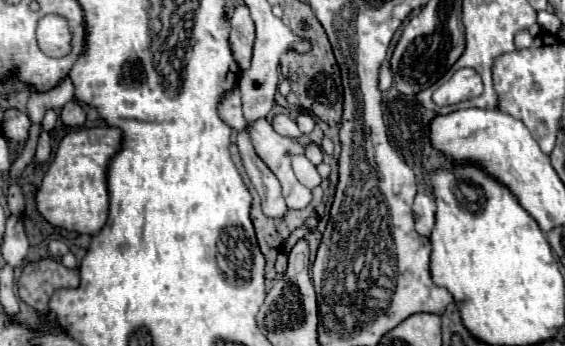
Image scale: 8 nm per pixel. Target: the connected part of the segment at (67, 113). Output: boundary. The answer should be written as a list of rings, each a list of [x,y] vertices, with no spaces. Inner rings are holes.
[[[68,101],[64,107],[62,107],[62,121],[66,123],[66,125],[70,125],[70,127],[78,127],[78,125],[82,125],[84,121],[86,121],[86,115],[84,115],[84,111],[82,111],[82,107],[78,105],[78,103],[74,103],[74,101]]]

